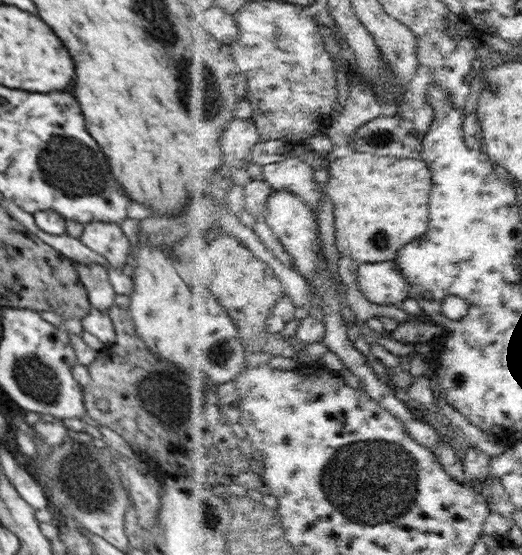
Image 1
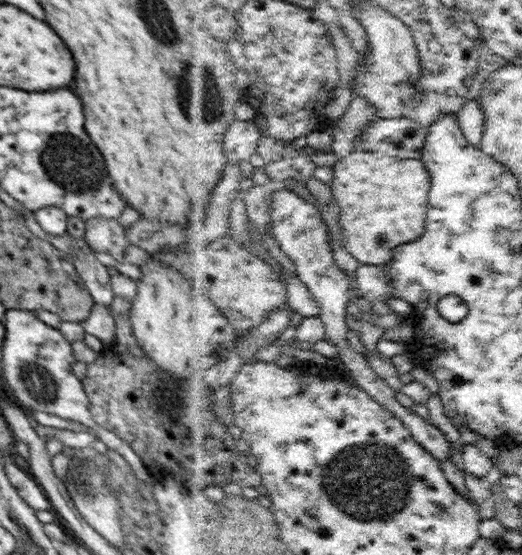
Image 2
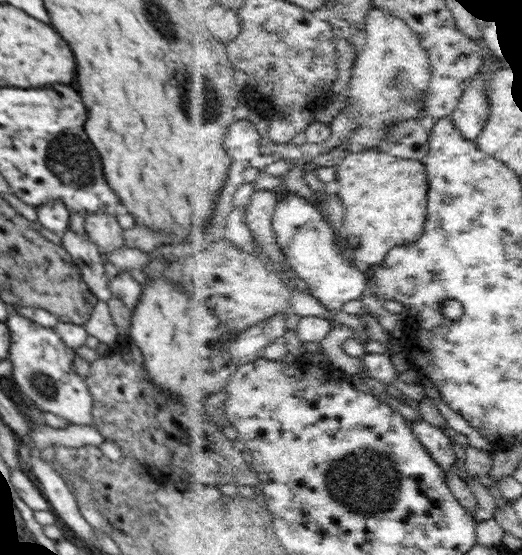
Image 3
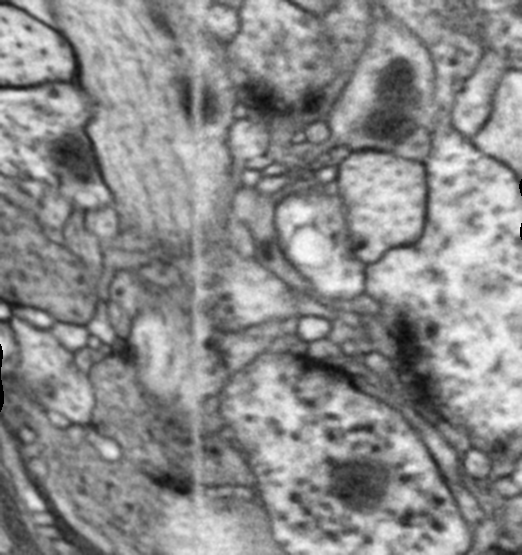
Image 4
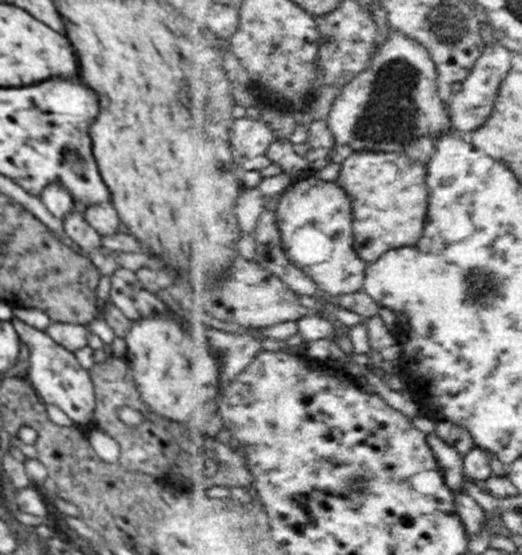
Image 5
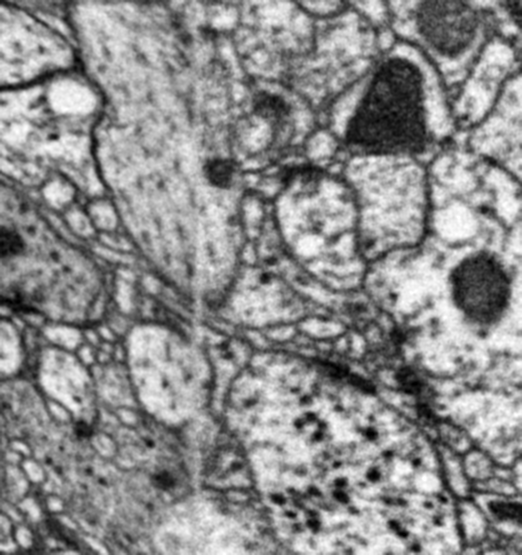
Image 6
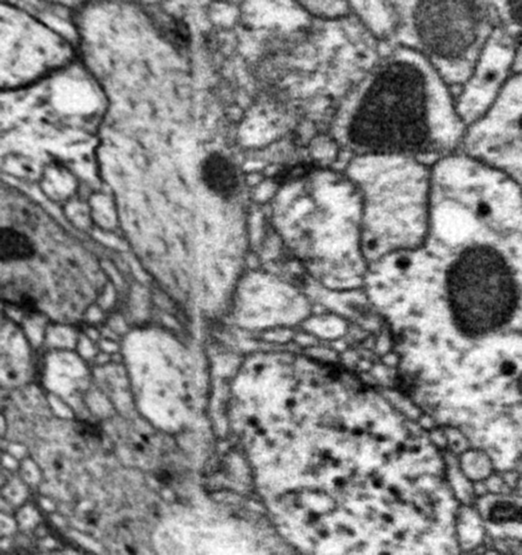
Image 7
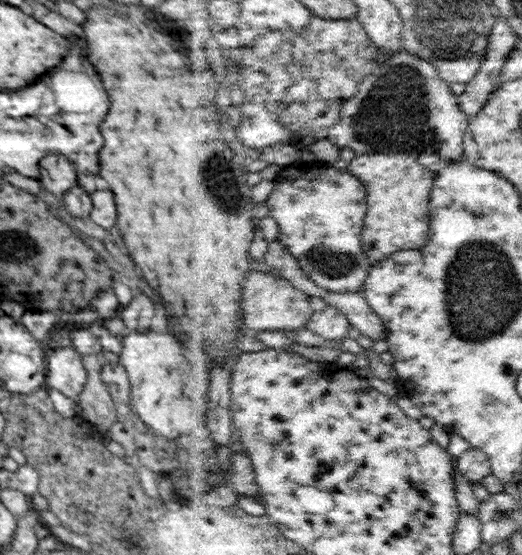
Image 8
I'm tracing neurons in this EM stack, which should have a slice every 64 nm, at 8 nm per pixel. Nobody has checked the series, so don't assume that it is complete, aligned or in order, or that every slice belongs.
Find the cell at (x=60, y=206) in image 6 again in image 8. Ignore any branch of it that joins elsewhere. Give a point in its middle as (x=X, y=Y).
(x=57, y=174)

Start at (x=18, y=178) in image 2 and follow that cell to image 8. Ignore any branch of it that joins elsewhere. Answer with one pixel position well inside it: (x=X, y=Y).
(x=60, y=113)

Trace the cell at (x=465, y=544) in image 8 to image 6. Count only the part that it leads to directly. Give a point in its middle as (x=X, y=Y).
(x=475, y=524)

